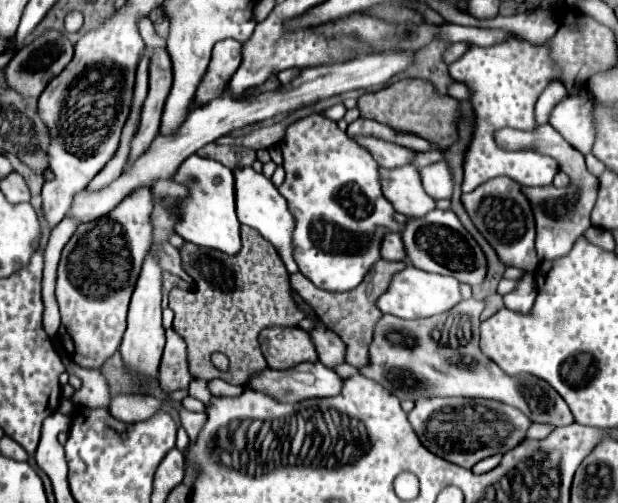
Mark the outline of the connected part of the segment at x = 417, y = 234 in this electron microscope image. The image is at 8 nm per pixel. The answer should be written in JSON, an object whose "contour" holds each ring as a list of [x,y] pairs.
{"contour":[[[434,209],[426,213],[426,217],[422,215],[408,219],[400,235],[402,235],[406,257],[414,267],[430,273],[456,277],[460,283],[468,283],[468,285],[480,285],[484,281],[486,257],[482,249],[474,243],[474,239],[464,231],[464,227],[460,225],[458,217],[452,211]]]}

